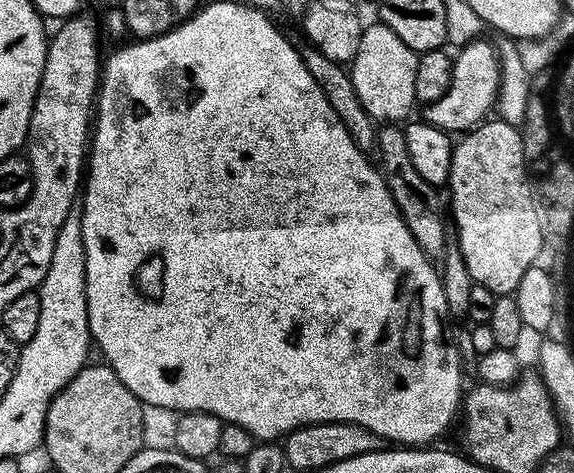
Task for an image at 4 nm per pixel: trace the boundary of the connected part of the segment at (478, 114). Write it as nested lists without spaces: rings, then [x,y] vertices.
[[[485,38],[474,39],[464,45],[454,57],[453,82],[445,90],[445,98],[426,105],[422,109],[422,119],[437,126],[448,134],[466,134],[477,124],[492,115],[499,98],[499,57],[500,53]]]

